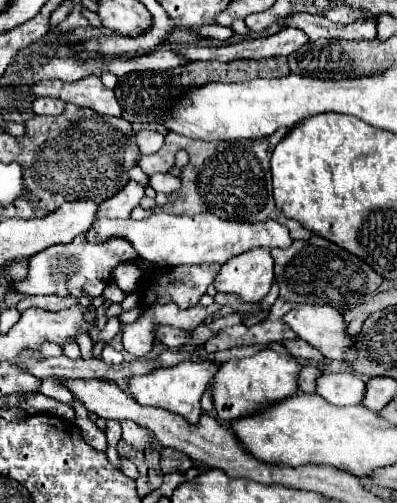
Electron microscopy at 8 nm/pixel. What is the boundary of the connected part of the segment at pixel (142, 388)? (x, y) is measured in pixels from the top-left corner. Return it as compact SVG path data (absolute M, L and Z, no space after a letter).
M180 362L172 368L162 368L146 376L132 376L128 382L128 392L130 396L142 404L142 406L152 406L152 408L164 408L168 412L174 412L178 416L184 416L188 422L196 422L202 416L200 408L200 398L204 390L210 386L218 366L212 362Z

